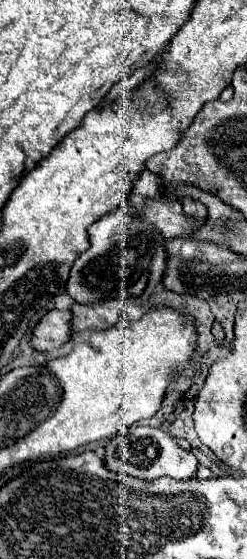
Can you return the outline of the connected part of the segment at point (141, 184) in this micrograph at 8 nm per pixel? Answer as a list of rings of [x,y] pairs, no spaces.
[[[143,170],[141,178],[137,176],[137,180],[133,184],[133,194],[141,196],[141,198],[159,198],[159,194],[161,194],[161,180],[153,172]]]

